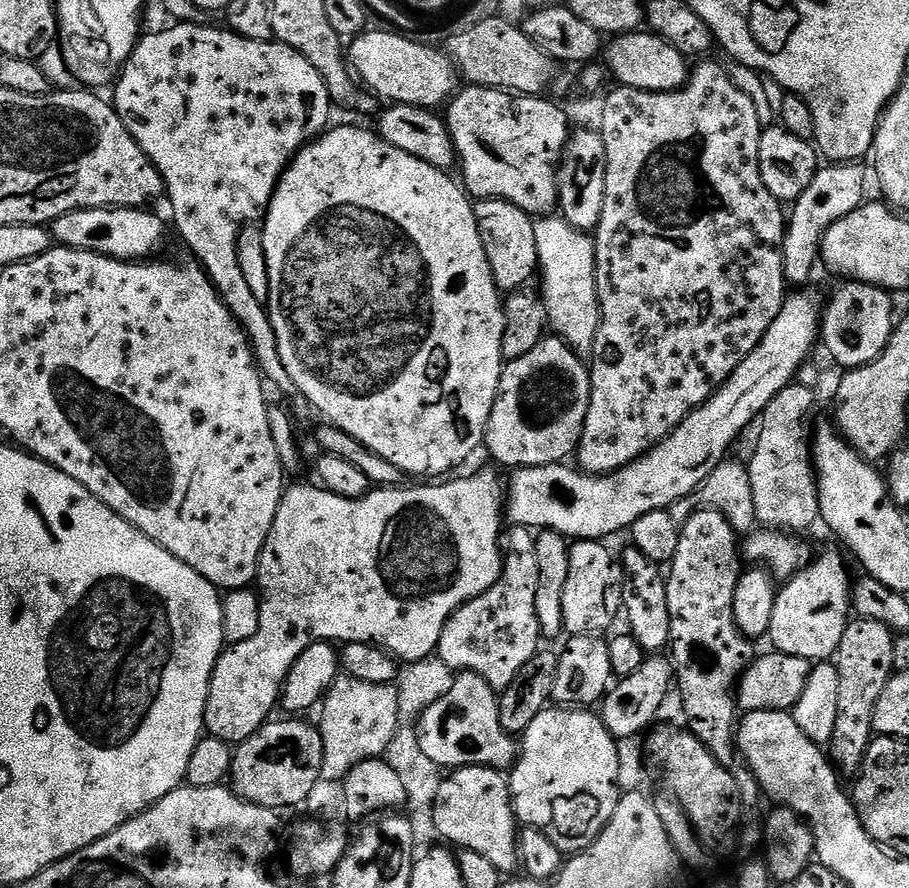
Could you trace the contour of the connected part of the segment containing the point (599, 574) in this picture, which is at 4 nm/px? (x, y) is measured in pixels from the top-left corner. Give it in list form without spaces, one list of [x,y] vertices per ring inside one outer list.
[[[576,540],[569,547],[570,572],[566,574],[566,590],[562,590],[562,618],[572,634],[600,634],[619,617],[624,603],[624,570],[620,561],[598,540]]]

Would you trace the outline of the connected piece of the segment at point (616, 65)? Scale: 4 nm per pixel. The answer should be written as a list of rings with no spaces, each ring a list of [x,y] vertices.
[[[637,30],[635,32],[625,32],[624,35],[615,37],[607,45],[606,68],[617,81],[617,85],[643,92],[673,92],[684,87],[688,81],[690,71],[689,61],[669,40],[664,40],[651,30]]]

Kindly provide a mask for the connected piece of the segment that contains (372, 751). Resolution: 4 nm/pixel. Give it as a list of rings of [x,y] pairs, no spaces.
[[[340,674],[324,694],[321,708],[322,716],[320,720],[318,719],[318,727],[323,742],[323,764],[320,774],[321,779],[326,782],[343,781],[344,776],[358,761],[381,757],[399,726],[399,696],[395,685],[392,684],[370,683],[347,674]]]

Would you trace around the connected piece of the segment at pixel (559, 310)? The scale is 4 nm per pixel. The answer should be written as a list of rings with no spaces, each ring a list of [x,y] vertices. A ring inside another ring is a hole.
[[[556,214],[535,221],[534,238],[540,251],[539,271],[542,276],[544,272],[542,299],[551,331],[575,352],[591,353],[602,319],[596,285],[596,241],[587,231],[576,228]]]

